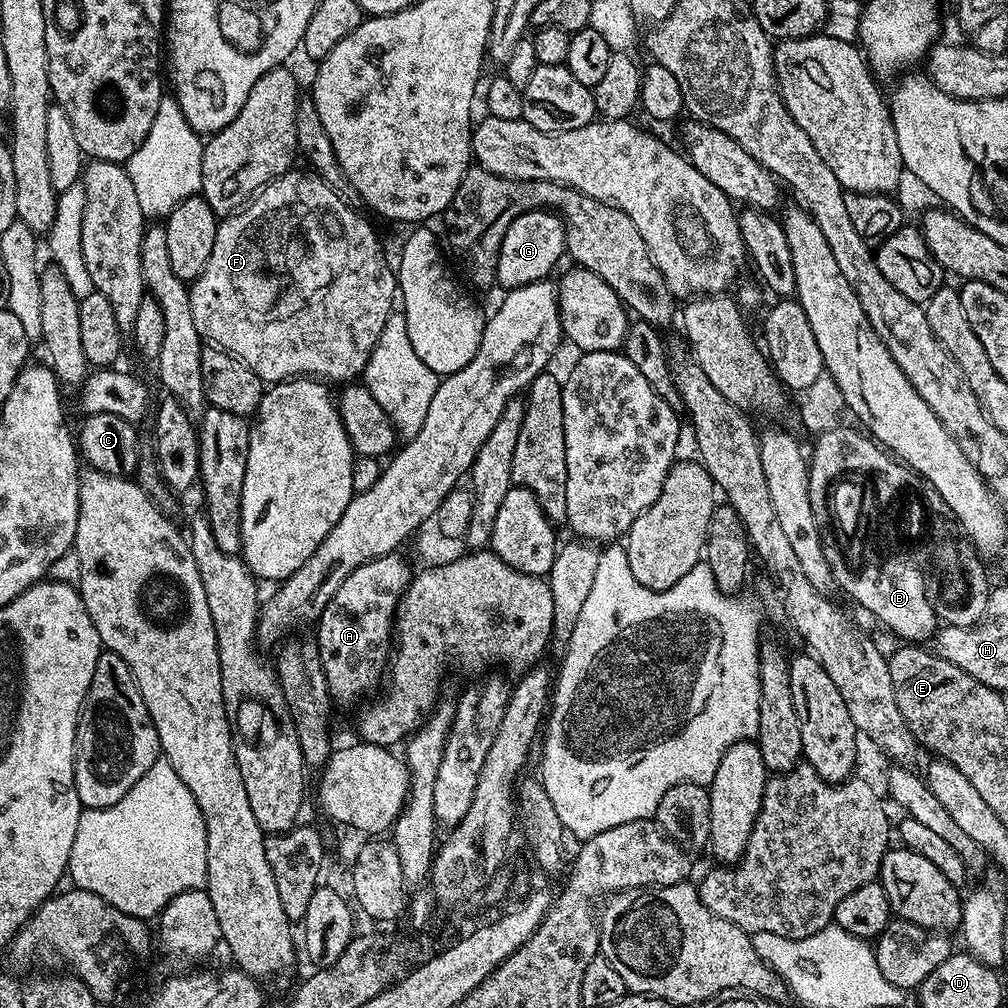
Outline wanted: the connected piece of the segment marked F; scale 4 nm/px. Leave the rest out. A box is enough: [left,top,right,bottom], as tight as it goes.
[190,170,398,382]

